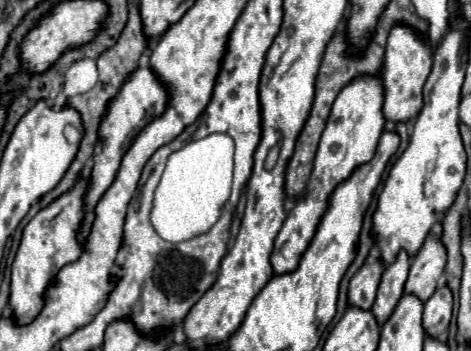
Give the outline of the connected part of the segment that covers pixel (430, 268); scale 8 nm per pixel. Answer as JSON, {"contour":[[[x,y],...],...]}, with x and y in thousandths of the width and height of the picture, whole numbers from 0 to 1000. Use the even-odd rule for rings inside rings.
{"contour":[[[909,675],[892,721],[875,738],[858,835],[883,840],[892,858],[909,858],[934,806],[947,755],[947,709],[934,681]]]}

